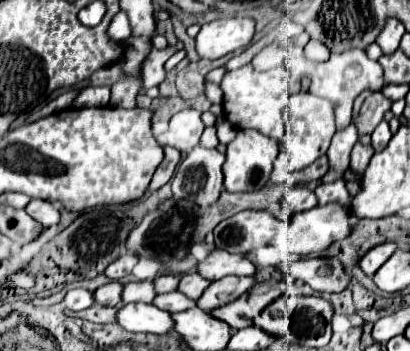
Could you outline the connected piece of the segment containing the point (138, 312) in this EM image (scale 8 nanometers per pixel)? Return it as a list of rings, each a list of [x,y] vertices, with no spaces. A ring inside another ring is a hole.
[[[129,303],[119,309],[117,323],[133,333],[165,335],[173,329],[173,317],[151,303]]]

